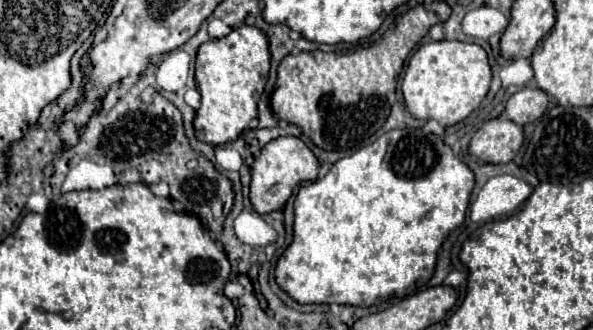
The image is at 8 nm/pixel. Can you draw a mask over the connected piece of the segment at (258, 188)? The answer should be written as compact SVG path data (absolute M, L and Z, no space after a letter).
M284 136L268 142L262 148L262 154L256 158L252 166L252 182L250 182L250 202L258 214L268 214L280 210L288 198L292 196L294 188L302 182L314 182L320 172L320 162L314 152L294 136Z

